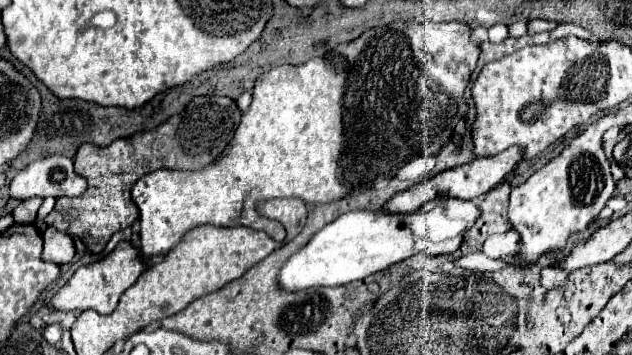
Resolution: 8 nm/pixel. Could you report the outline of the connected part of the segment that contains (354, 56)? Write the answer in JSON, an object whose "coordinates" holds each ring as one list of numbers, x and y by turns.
{"coordinates":[[414,19,408,21,394,21,394,25,388,27,374,27,364,31,358,39,350,41,350,43,342,43,336,49,328,51,324,57,314,57,310,61,306,61,304,65,280,65,270,69,268,73,264,73,262,77,256,79,254,85,254,93,252,93,252,105,250,109,242,115,242,121,236,129,236,135,232,139,232,143,222,151,222,155,210,163,208,167,204,167,202,171,170,171,170,169,160,169,154,173,148,173,142,177,142,181,138,181,132,189,132,201,138,205,140,209,140,239,142,239,142,253,146,257,152,255,162,255,168,253,172,247,176,247,182,237,198,227,198,225,222,225,222,227,236,227,236,225,244,225,244,227,252,227,258,231,268,233,272,239,276,237,276,223,262,223,262,215,256,213,254,205,258,201,268,201,268,199,276,199,276,197,298,197,304,203,316,205,316,203,330,203,336,199,346,197,348,193,352,193,354,189,370,189,374,185,376,179,380,177,394,177,398,173,398,169,402,165,406,165,410,159,416,159,420,155,438,155,438,151,450,141,450,137,454,135,454,127,458,123,462,123,468,115,468,103,464,99,464,91,468,87,470,75,476,67,476,61,480,57,480,45,472,41,470,37,470,25,462,23,462,21,450,21,450,23,418,23]]}

